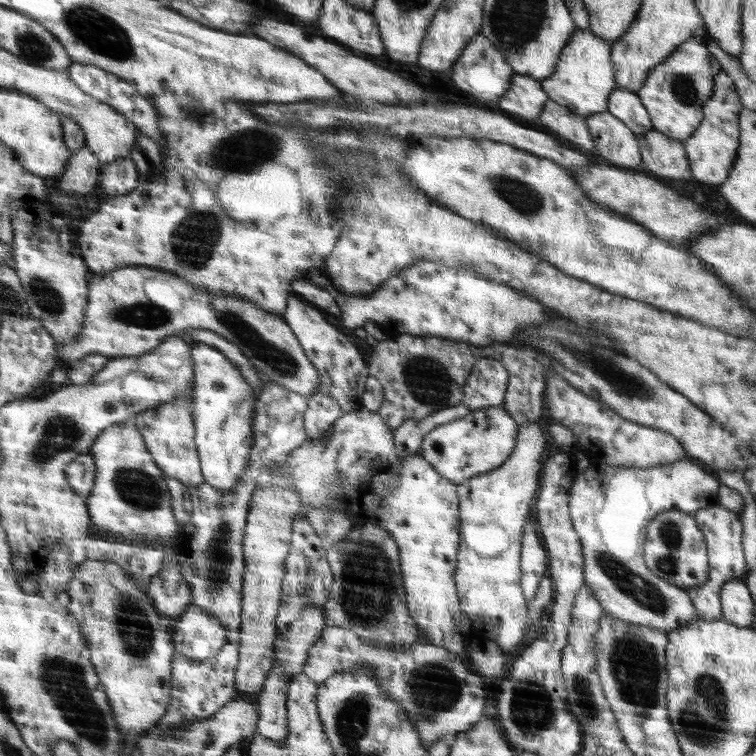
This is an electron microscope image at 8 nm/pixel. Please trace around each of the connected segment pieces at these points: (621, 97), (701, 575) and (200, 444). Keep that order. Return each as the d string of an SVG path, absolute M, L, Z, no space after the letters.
M616 87L609 98L607 111L624 121L638 135L654 130L652 117L637 93L624 87Z
M674 510L658 514L648 526L644 555L650 572L670 584L688 589L708 580L710 566L706 541L692 514Z
M201 343L191 349L193 358L192 412L196 424L196 446L205 483L214 490L230 491L242 479L253 444L253 415L257 392L246 383L238 366L220 349Z

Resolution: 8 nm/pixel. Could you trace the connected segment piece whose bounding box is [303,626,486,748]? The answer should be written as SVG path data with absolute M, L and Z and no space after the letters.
M326 626L320 638L310 649L303 673L317 684L328 680L334 672L346 669L370 669L374 671L376 683L398 701L410 721L416 723L421 742L428 748L438 739L450 744L456 734L468 731L472 724L482 718L484 710L484 682L478 674L472 674L460 658L444 658L442 662L416 662L412 648L392 650L388 647L374 648L361 640L357 633L342 627Z

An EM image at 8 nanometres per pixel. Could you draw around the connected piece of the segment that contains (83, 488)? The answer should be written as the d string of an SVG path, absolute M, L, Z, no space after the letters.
M92 453L79 456L66 468L67 479L70 486L82 496L88 497L94 488L98 478L98 463Z

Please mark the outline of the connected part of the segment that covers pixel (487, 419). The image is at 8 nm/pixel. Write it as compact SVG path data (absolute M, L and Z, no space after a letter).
M503 406L470 411L459 420L448 422L430 430L423 439L422 453L443 477L462 484L469 478L500 468L515 448L518 435L516 420Z

